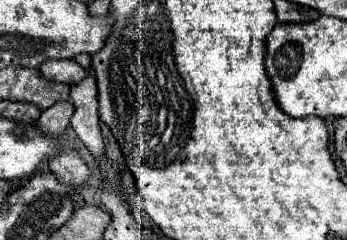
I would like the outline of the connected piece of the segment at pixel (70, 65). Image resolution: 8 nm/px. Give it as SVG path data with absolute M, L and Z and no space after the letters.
M47 60L39 70L49 82L63 82L69 86L81 82L87 76L87 72L75 60Z

